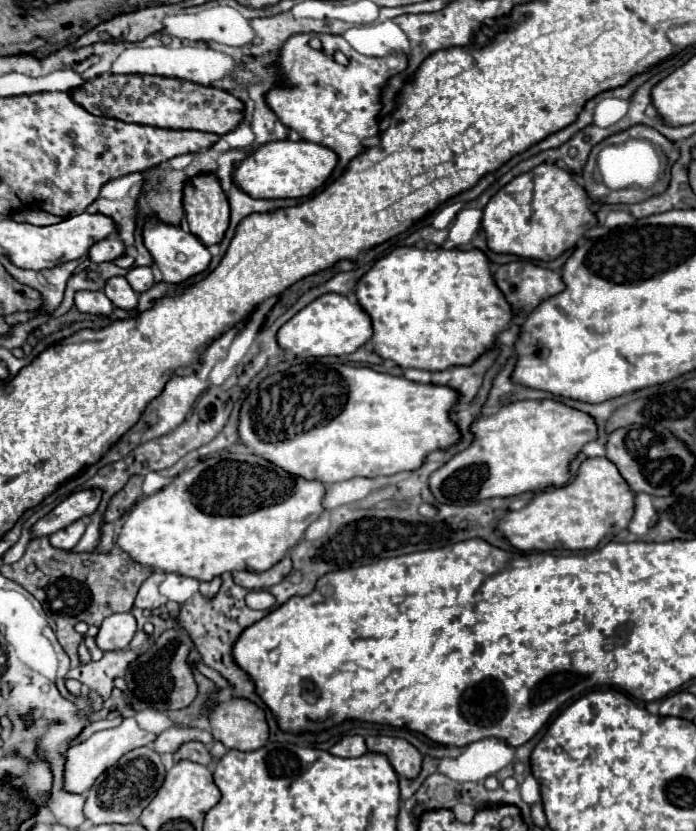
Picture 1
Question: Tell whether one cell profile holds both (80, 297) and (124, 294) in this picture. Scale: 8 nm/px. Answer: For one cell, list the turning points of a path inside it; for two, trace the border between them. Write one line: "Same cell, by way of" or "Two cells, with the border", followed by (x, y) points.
Two cells, with the border (101, 289), (107, 295), (107, 298), (111, 300), (114, 306)

